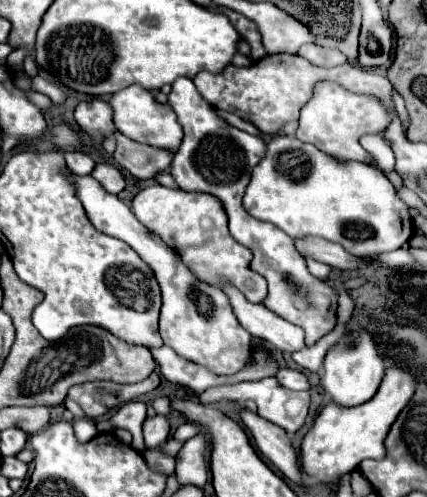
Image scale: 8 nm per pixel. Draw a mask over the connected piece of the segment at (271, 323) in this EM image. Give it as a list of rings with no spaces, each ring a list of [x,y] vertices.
[[[227,281],[221,283],[221,289],[229,297],[235,317],[253,337],[263,339],[263,341],[271,343],[273,347],[277,347],[279,351],[287,351],[287,353],[293,353],[293,351],[299,351],[305,347],[303,329],[299,329],[299,327],[291,325],[289,321],[281,319],[279,315],[271,313],[269,309],[265,309],[265,305],[255,305],[255,303],[247,301],[243,297],[243,293],[239,293],[239,289],[235,289]]]

